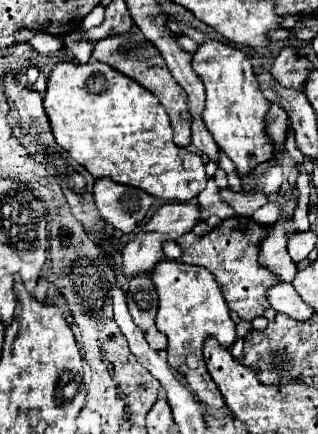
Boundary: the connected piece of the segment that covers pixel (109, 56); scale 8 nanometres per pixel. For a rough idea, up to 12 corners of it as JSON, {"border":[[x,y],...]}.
{"border":[[109,36],[93,58],[165,106],[175,144],[191,144],[187,94],[145,36]]}

